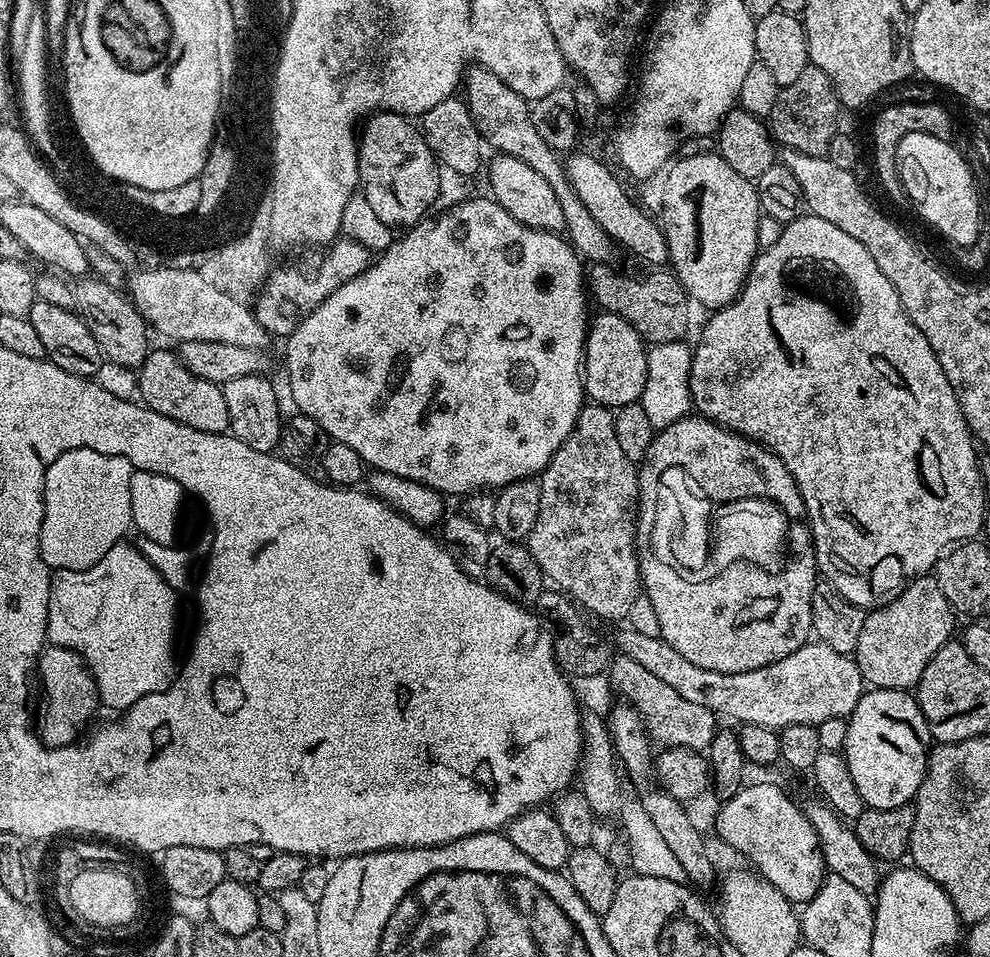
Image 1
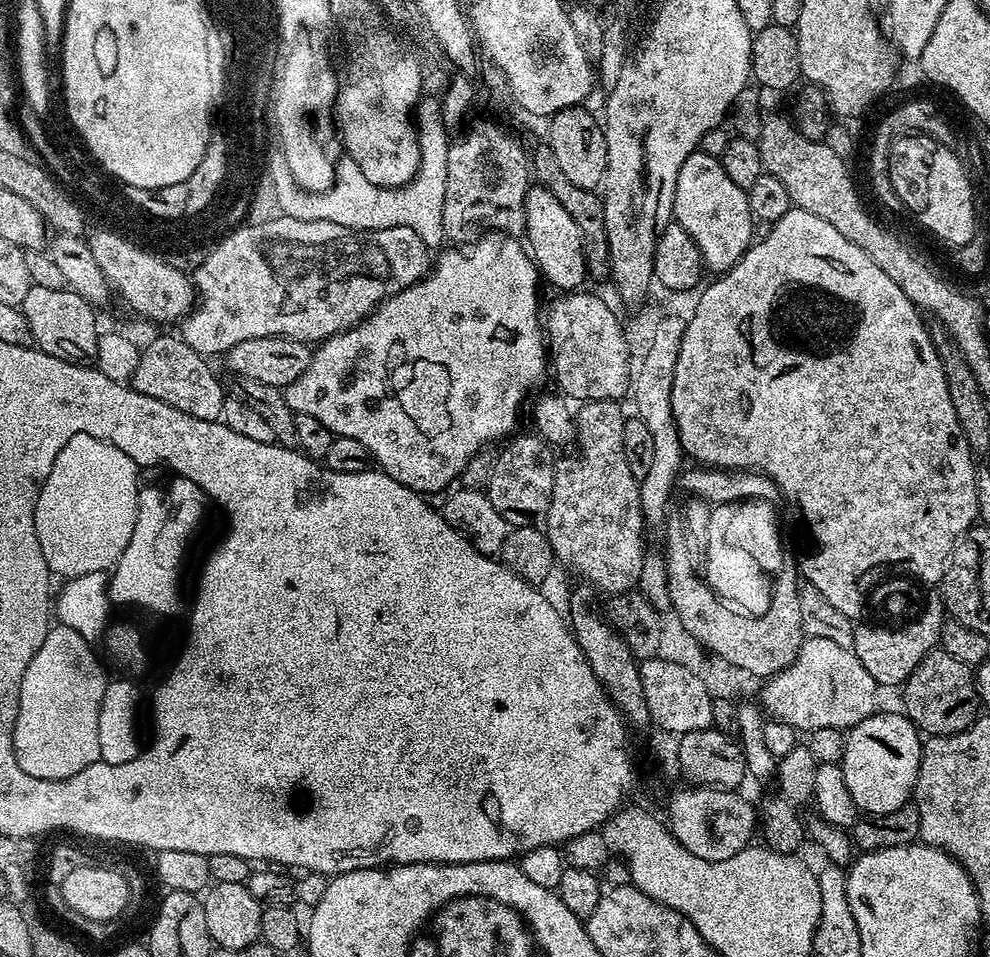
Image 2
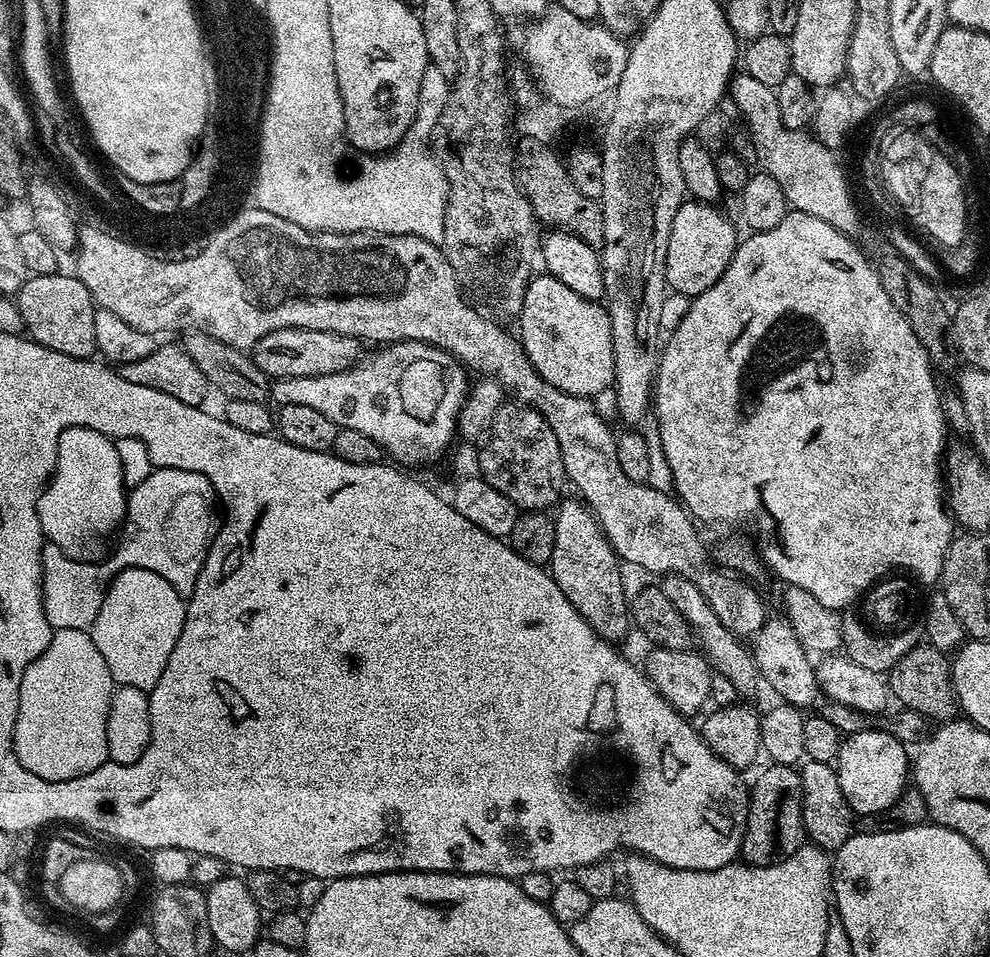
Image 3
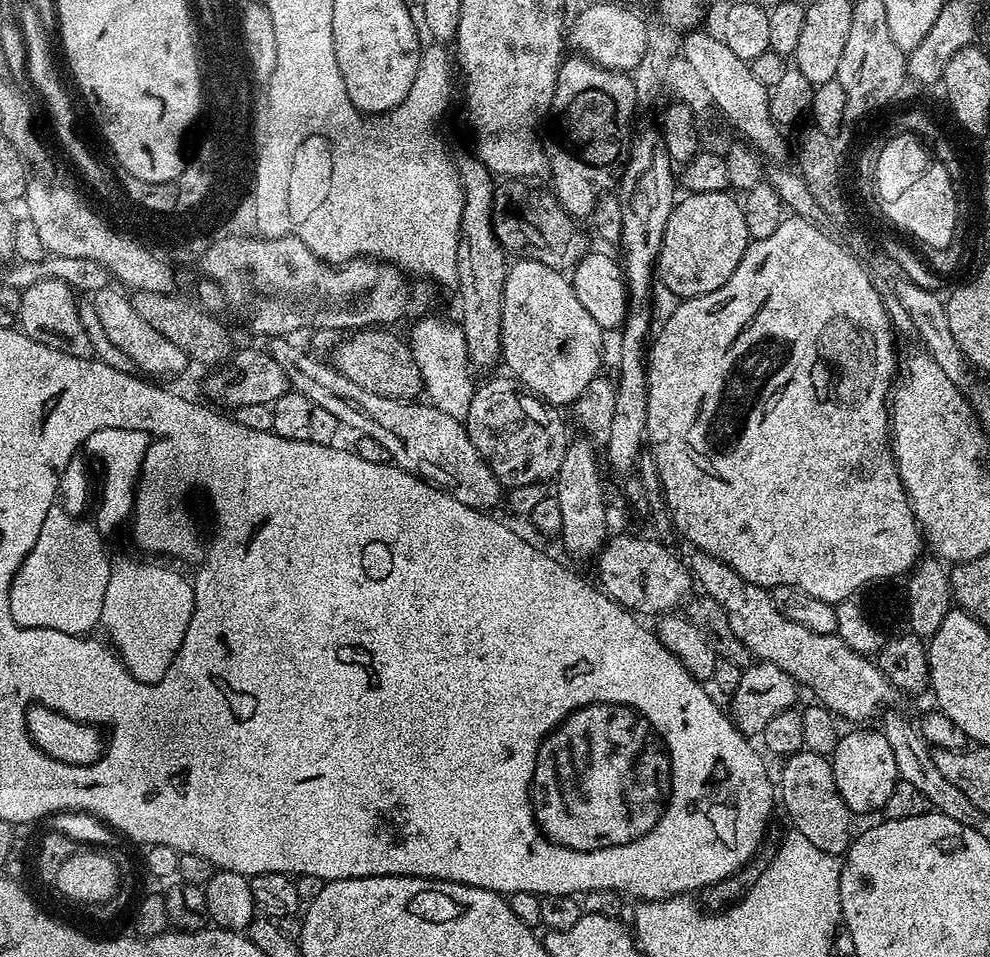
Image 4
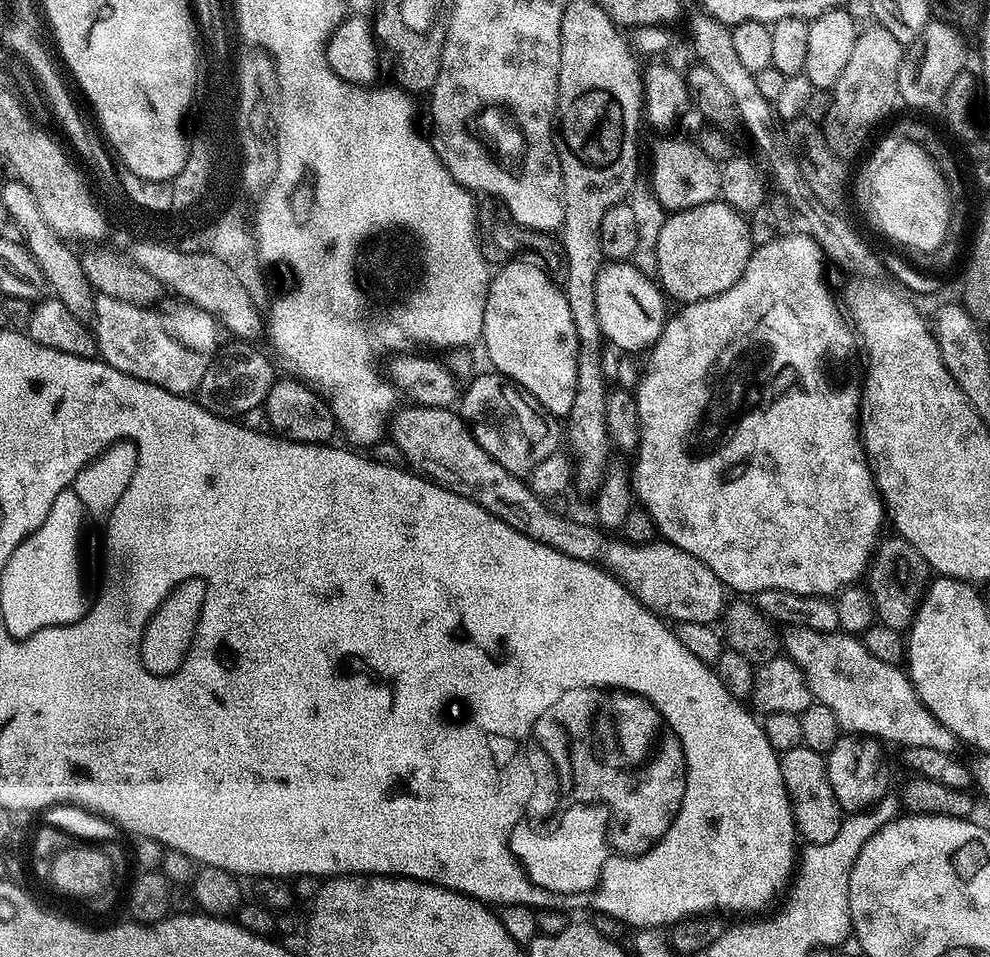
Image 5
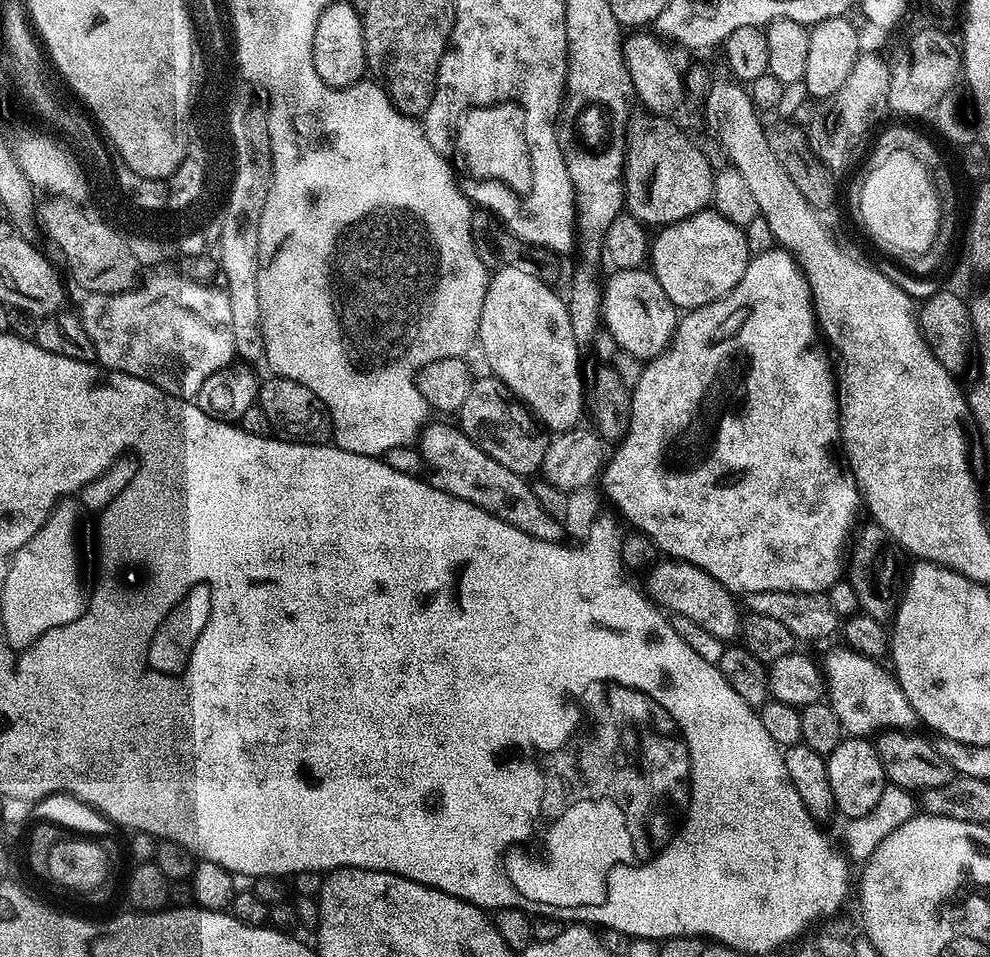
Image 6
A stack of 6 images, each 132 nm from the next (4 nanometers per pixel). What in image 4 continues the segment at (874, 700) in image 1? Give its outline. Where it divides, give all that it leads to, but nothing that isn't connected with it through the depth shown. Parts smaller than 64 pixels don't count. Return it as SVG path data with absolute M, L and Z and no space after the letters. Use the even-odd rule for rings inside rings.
M845 731L840 737L838 746L832 751L830 759L838 794L842 794L849 812L879 813L886 798L890 798L890 790L894 790L898 779L898 769L894 766L894 753L890 750L890 742L886 742L883 731Z

